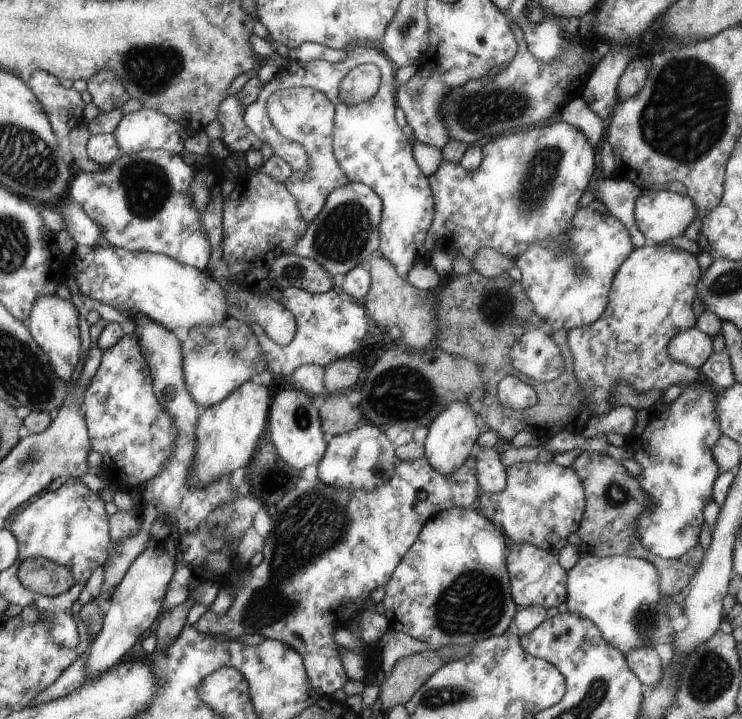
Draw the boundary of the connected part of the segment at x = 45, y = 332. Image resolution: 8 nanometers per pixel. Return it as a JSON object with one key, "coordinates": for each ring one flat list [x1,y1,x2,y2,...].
{"coordinates":[[58,295,43,296,31,308,31,316,26,321,40,348,50,357,53,371,65,381,72,376,80,362,80,330,78,330,78,310]]}

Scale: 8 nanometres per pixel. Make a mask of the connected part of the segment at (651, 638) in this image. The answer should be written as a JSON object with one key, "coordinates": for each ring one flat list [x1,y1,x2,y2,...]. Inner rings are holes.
{"coordinates":[[583,552,577,563,567,571,567,602,568,611,594,621,603,636,617,649,625,654,638,647,653,647,654,644,670,644,675,639,675,632,670,627,668,602,662,591,662,576,659,569,638,557,626,555,610,555,600,557,596,554]]}

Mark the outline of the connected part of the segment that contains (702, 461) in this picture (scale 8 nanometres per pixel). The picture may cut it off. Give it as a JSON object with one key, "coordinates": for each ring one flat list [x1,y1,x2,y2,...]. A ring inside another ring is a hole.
{"coordinates":[[703,377,694,383,688,384,685,390,683,390,683,392,674,401,666,403,662,396,654,404,652,404,650,408,636,411,637,419,635,426,631,433,625,436,625,444,623,446,632,449,633,459,636,460,640,466,642,466,642,472,636,478,639,480,639,484,643,491,651,497,652,504,652,508,648,509,643,515,640,515,638,522,636,522,636,538,640,540,641,544,644,545,644,548,648,548,650,552,664,559,677,559,682,555,686,555,691,548,694,548,699,544,699,536,700,532,702,532,702,524,704,524,702,510,704,510,704,506,711,501,711,498,714,495,715,480,718,478,720,473,719,465,715,460,714,455,714,446,723,436,722,426,719,424,719,394,720,392,716,390,716,386]]}

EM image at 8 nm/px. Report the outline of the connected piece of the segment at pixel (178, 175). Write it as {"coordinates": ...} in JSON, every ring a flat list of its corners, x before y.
{"coordinates":[[144,149,122,155,105,169,78,172,71,180,67,196,82,207,102,231,106,244,126,249,130,252,158,253,172,257,182,264,207,271,211,256,211,244,203,232,200,212,194,206,191,184,197,167,188,166,180,155,164,149]]}

